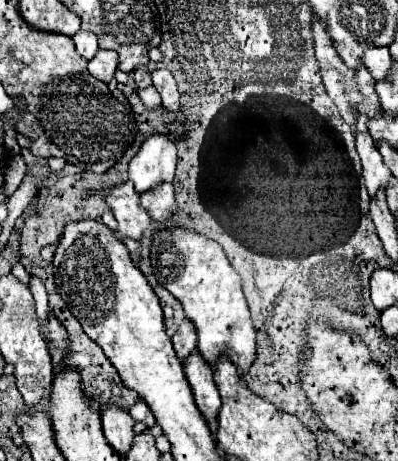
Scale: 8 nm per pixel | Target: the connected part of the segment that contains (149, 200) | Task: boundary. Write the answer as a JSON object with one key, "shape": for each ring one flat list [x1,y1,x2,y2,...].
{"shape":[[161,183,151,191,141,195,141,205,149,211,149,215,157,221,169,221,177,213,177,201,173,195,171,183]]}

